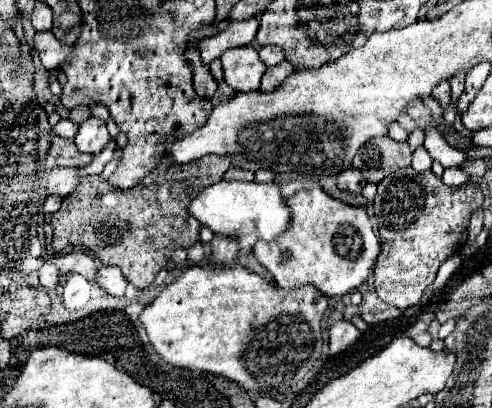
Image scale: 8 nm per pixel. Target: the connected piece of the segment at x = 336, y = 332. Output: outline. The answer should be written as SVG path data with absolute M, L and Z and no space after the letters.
M338 320L328 328L328 342L330 342L330 354L344 352L350 348L356 340L360 338L360 330L348 322L348 320Z

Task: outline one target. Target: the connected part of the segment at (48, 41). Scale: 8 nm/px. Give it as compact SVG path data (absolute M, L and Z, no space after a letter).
M52 32L36 34L34 46L42 54L40 58L42 58L42 64L46 70L60 70L60 66L74 52L74 44L62 44Z

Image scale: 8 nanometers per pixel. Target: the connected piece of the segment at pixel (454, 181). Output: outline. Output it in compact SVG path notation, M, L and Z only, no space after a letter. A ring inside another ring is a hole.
M450 166L450 168L444 170L442 180L448 186L460 186L460 184L466 184L470 180L470 174L464 168L460 168L460 166Z

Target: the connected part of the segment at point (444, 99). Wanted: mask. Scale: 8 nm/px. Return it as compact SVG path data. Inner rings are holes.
M442 80L442 82L432 90L432 96L440 100L442 110L444 110L444 108L446 108L446 104L448 104L448 100L450 100L450 82L448 82L448 80L446 80L446 82Z

